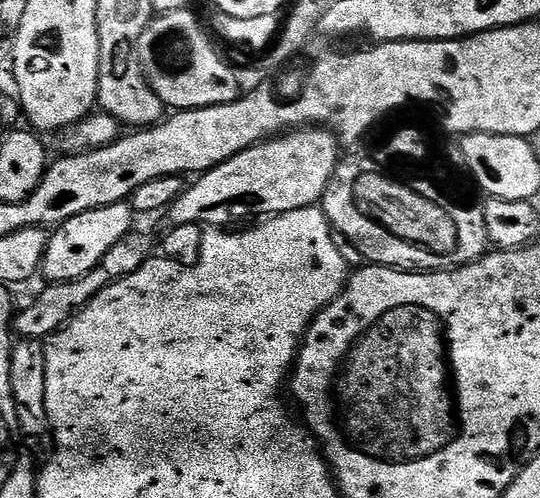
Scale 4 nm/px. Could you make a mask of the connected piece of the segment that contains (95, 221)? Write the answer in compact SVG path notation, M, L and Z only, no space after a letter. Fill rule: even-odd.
M127 201L99 206L90 212L82 212L60 223L51 231L48 247L40 265L40 274L45 283L73 282L90 272L127 234L133 233L134 211Z

